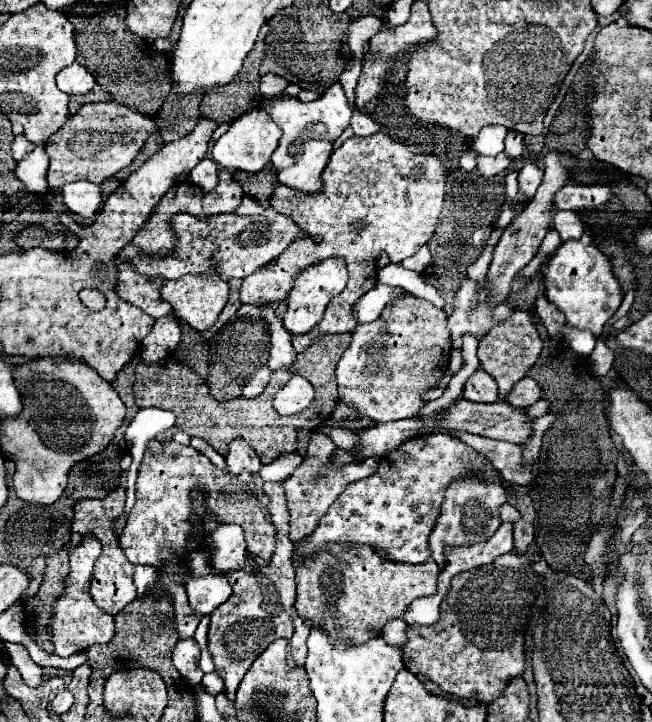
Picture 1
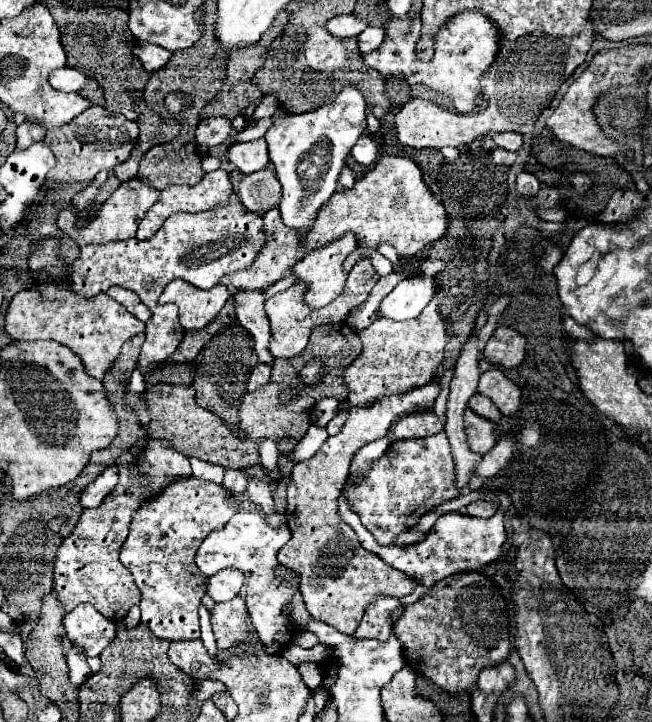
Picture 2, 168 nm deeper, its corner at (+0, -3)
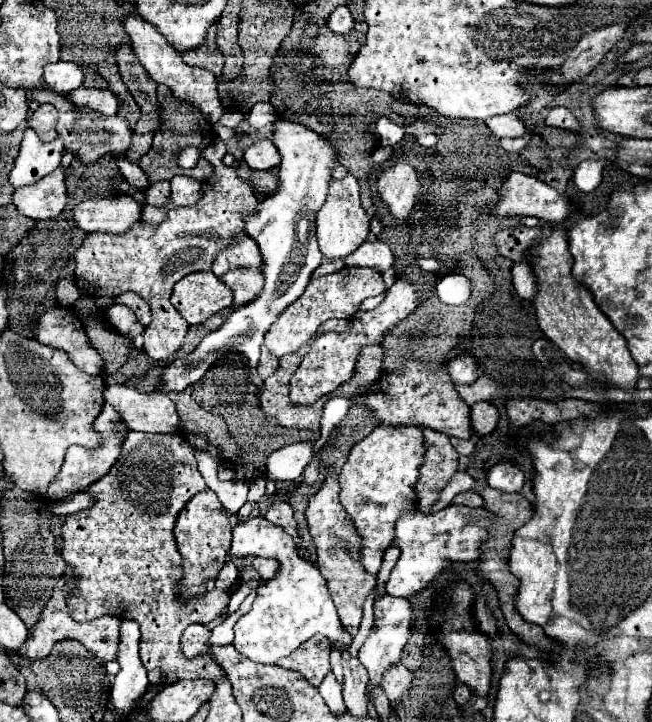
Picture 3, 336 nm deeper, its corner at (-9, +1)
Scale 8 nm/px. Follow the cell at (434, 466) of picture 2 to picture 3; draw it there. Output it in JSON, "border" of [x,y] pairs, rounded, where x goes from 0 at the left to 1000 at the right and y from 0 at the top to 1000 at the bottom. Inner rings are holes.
{"border":[[[587,584],[538,620],[535,634],[526,643],[520,657],[520,690],[557,745],[554,773],[569,795],[581,792],[587,765],[606,742],[606,723],[621,709],[640,706],[640,668],[652,626],[652,607],[643,590],[600,590]]]}

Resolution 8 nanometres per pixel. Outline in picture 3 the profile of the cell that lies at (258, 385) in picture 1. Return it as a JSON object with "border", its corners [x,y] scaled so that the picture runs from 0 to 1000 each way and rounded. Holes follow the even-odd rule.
{"border":[[[400,479],[400,499],[394,507],[394,518],[406,526],[416,518],[422,518],[425,510],[428,510],[428,499],[419,490],[413,490],[413,485],[406,485],[406,479]]]}

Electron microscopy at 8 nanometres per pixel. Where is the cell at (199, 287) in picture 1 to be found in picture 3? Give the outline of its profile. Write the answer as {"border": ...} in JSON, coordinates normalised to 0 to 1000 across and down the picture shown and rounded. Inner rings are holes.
{"border":[[[299,377],[278,385],[262,410],[262,421],[290,449],[308,449],[330,432],[351,427],[357,404],[327,380]]]}

